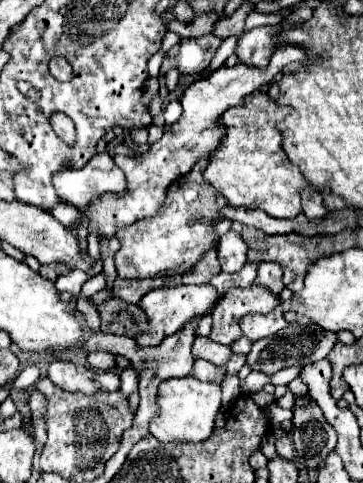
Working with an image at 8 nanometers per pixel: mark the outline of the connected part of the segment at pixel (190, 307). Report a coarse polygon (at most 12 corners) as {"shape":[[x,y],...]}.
{"shape":[[210,284],[150,290],[138,304],[150,320],[140,346],[156,346],[214,310]]}

